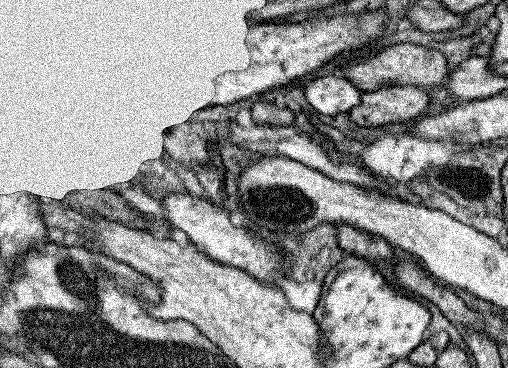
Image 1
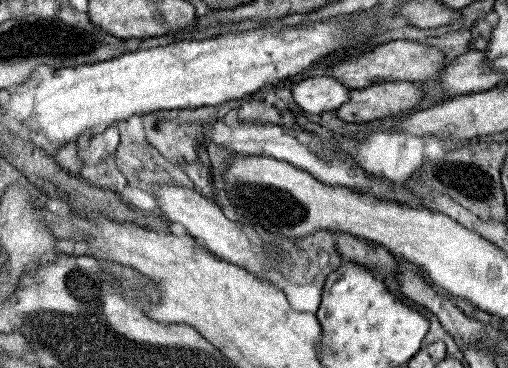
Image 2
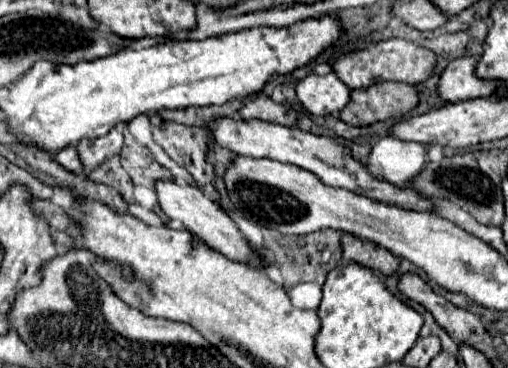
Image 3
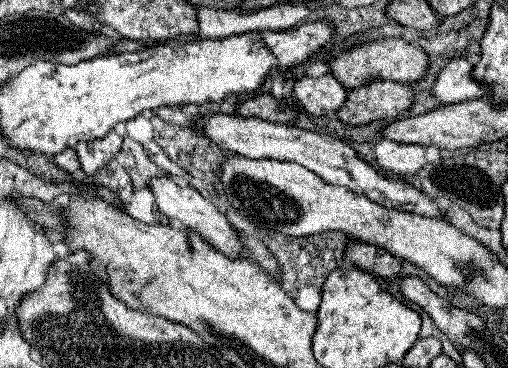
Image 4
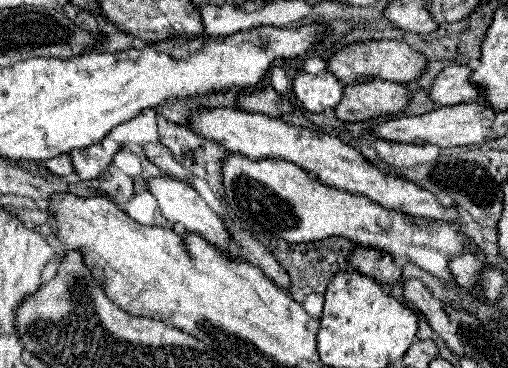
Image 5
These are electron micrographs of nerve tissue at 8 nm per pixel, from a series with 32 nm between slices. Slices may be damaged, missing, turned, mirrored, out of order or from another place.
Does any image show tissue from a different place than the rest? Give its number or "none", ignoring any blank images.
none

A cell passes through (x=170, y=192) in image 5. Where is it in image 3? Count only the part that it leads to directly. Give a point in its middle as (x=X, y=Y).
(x=213, y=227)

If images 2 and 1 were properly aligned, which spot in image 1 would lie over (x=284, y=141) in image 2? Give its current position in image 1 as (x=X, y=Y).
(x=299, y=142)

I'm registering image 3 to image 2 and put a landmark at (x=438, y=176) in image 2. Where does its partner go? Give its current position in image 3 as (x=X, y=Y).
(x=439, y=180)

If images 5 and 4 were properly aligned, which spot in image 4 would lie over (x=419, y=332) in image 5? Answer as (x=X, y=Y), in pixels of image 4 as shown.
(x=420, y=332)

